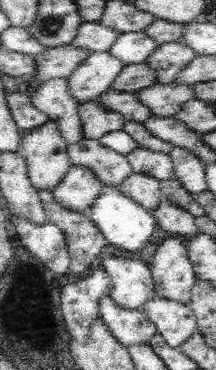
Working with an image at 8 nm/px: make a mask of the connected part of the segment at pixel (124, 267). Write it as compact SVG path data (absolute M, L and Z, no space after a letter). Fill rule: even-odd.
M107 257L101 259L103 270L111 276L110 297L121 307L142 310L144 303L155 297L152 267L137 257Z

